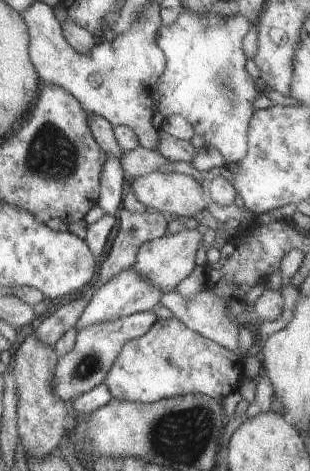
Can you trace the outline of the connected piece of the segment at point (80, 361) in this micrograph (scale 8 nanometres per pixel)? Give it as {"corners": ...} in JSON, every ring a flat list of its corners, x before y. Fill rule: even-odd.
{"corners":[[137,312,127,317,120,317,112,322,91,324,82,330,78,330,75,345,71,351,58,356,58,362,54,369,54,392,65,402,73,401,77,396,91,391,103,380,117,359,123,344,133,338,138,338,155,323,157,316,151,312]]}

